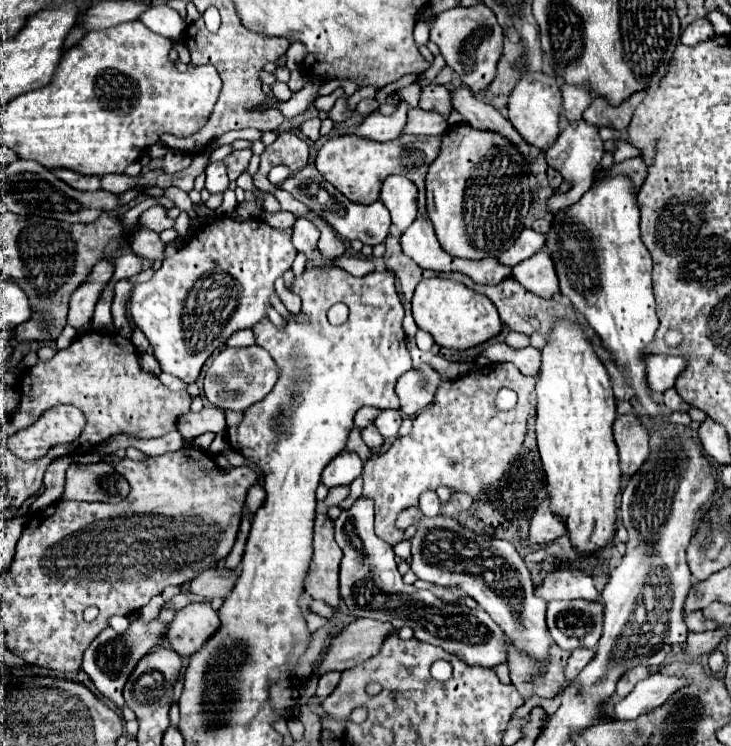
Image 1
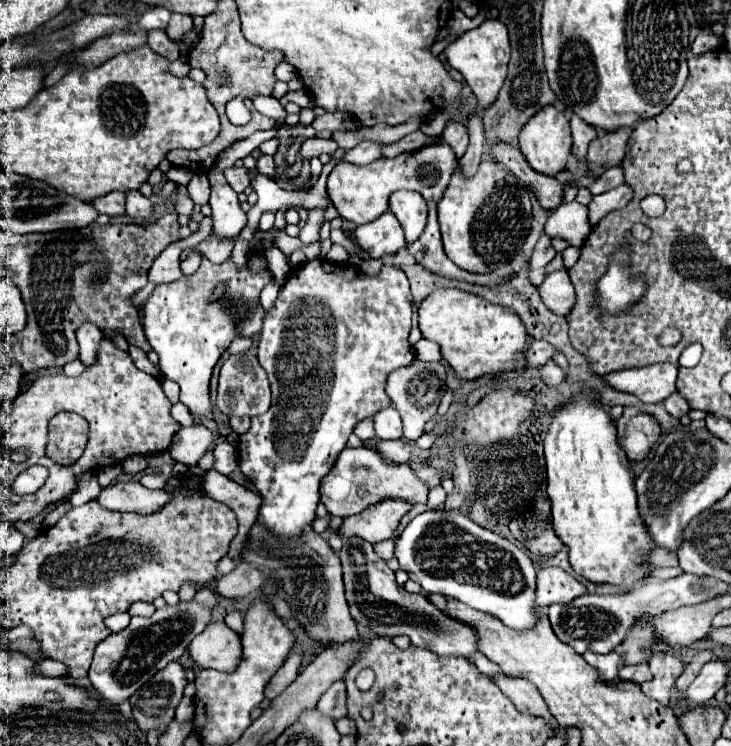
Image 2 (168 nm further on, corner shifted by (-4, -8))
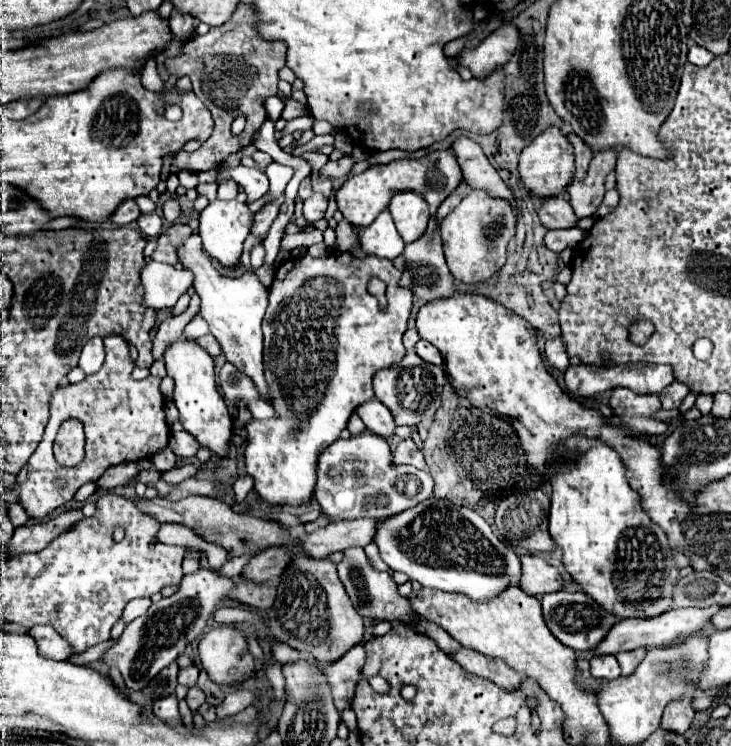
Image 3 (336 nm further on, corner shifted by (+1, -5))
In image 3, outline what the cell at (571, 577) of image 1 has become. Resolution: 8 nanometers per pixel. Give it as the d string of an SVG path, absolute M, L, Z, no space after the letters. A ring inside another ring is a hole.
M525 554L521 556L521 582L519 586L535 598L547 592L557 592L563 588L563 580L555 566L547 564L543 558Z

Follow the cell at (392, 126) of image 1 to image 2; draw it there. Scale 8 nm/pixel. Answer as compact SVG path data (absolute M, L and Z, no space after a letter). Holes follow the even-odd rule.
M362 141L344 155L344 159L354 165L368 165L378 157L382 157L382 143L376 141Z

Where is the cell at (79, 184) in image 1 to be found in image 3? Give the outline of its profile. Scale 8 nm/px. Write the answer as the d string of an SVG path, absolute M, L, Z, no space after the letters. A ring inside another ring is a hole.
M125 200L117 210L115 214L111 216L111 222L115 226L127 226L127 224L133 224L137 220L137 216L141 216L141 210L139 206L133 202L133 200Z

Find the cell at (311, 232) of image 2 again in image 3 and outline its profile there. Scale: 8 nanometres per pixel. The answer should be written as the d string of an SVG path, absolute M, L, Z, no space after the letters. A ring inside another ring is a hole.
M313 194L303 202L303 216L309 222L321 220L325 216L325 210L327 210L327 198L323 194Z

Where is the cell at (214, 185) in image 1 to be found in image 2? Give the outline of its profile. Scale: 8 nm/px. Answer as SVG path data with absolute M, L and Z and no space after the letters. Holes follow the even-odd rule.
M214 185L210 195L212 231L220 237L238 237L246 225L246 213L240 207L238 195L230 185Z

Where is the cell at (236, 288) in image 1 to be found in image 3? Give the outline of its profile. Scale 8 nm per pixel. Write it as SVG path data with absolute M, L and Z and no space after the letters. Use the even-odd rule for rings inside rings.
M177 340L165 352L165 364L167 364L167 374L175 380L173 402L179 410L179 420L183 428L191 436L195 436L195 440L203 448L207 448L213 456L227 458L231 446L231 434L233 434L233 420L229 416L223 396L217 390L213 358L197 342Z

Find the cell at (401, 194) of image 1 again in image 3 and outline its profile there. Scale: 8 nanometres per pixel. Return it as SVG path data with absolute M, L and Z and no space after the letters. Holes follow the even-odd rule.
M397 192L391 198L389 212L405 242L419 240L425 234L431 218L427 202L417 192Z

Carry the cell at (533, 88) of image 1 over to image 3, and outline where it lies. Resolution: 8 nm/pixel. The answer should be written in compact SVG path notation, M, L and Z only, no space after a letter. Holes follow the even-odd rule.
M547 128L539 138L535 138L521 152L521 160L519 160L521 184L531 196L539 200L547 200L547 198L553 198L555 194L561 194L573 180L573 174L575 174L573 172L573 146L561 134L559 128Z

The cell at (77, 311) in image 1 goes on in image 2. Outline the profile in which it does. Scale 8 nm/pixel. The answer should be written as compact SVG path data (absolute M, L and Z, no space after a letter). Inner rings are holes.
M82 323L82 327L76 331L76 339L80 345L80 359L84 365L92 365L96 359L96 349L102 339L102 331L94 327L94 323Z

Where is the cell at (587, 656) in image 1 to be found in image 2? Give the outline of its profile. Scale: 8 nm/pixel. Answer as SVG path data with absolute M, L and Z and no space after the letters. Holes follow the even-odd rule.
M592 651L584 653L584 659L588 665L592 665L602 679L614 679L618 677L618 665L620 665L620 655L616 651L610 651L606 655L598 655Z

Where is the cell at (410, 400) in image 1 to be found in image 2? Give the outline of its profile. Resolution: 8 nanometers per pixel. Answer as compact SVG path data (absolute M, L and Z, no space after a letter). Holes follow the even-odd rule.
M414 359L412 365L388 375L386 393L390 395L394 409L400 413L404 421L404 437L416 441L424 433L424 425L436 415L440 399L446 393L446 371L442 363L424 363Z

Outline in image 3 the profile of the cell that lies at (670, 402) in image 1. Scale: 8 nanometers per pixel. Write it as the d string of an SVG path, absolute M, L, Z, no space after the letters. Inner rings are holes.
M675 380L673 384L669 384L661 394L659 394L659 398L661 398L661 404L663 404L663 408L665 410L673 410L673 408L679 408L681 406L681 402L683 402L683 398L689 394L689 388L685 386L685 384L681 384L679 380Z

